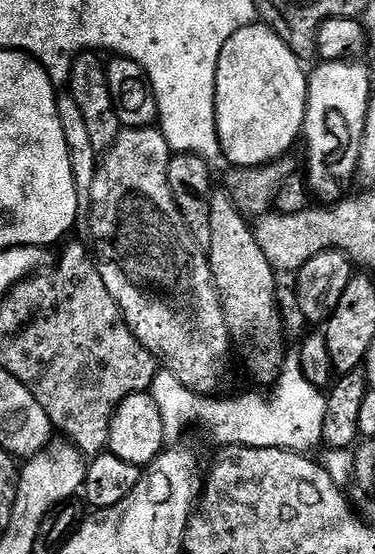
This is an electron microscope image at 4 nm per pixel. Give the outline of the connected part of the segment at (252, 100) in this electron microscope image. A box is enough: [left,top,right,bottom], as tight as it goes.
[215,22,308,168]

